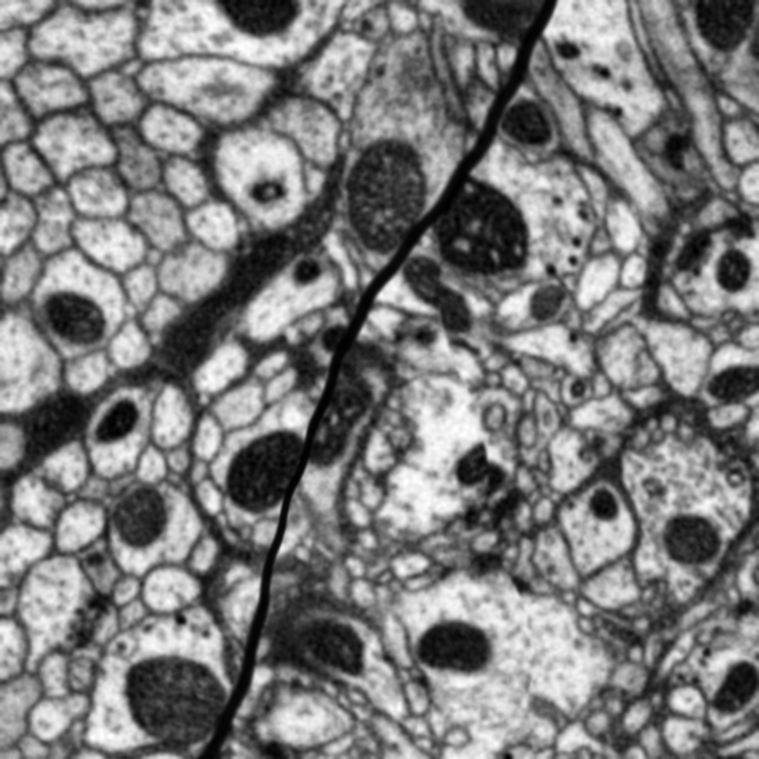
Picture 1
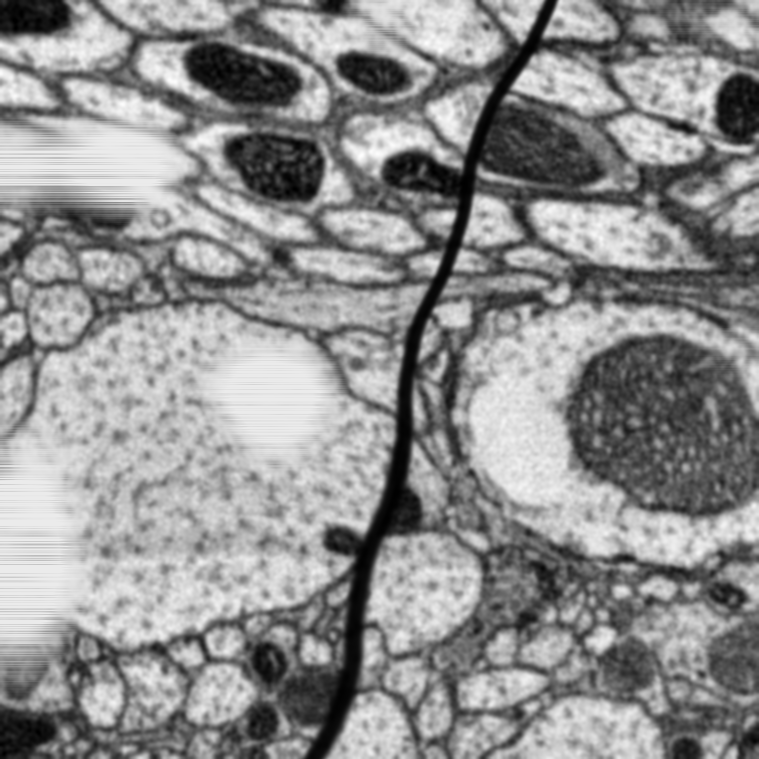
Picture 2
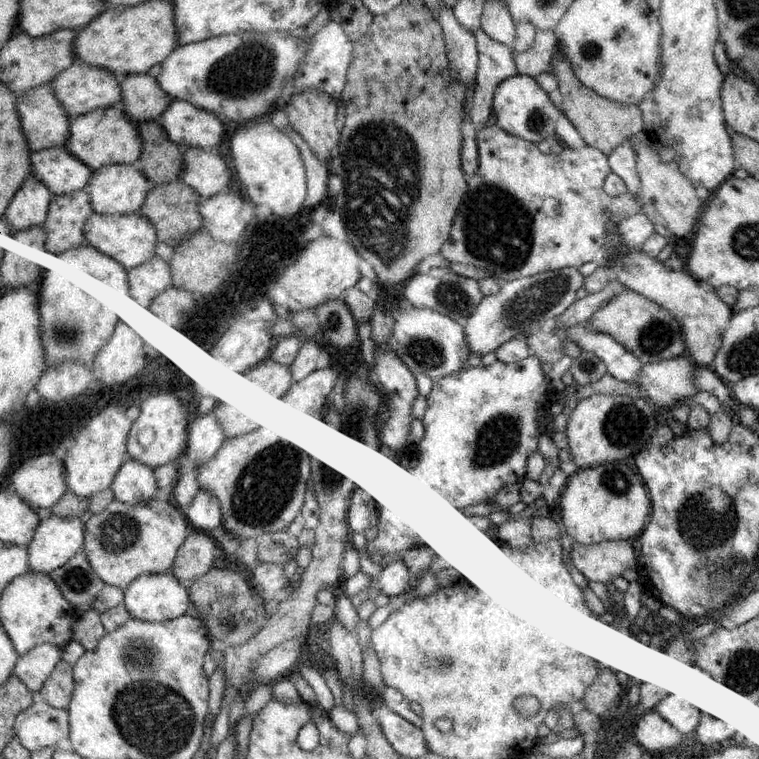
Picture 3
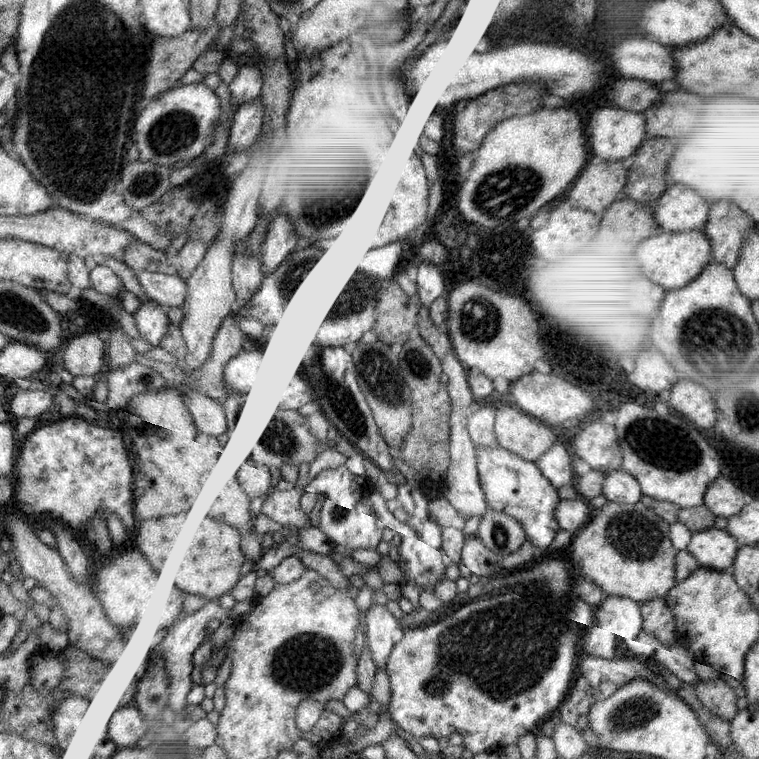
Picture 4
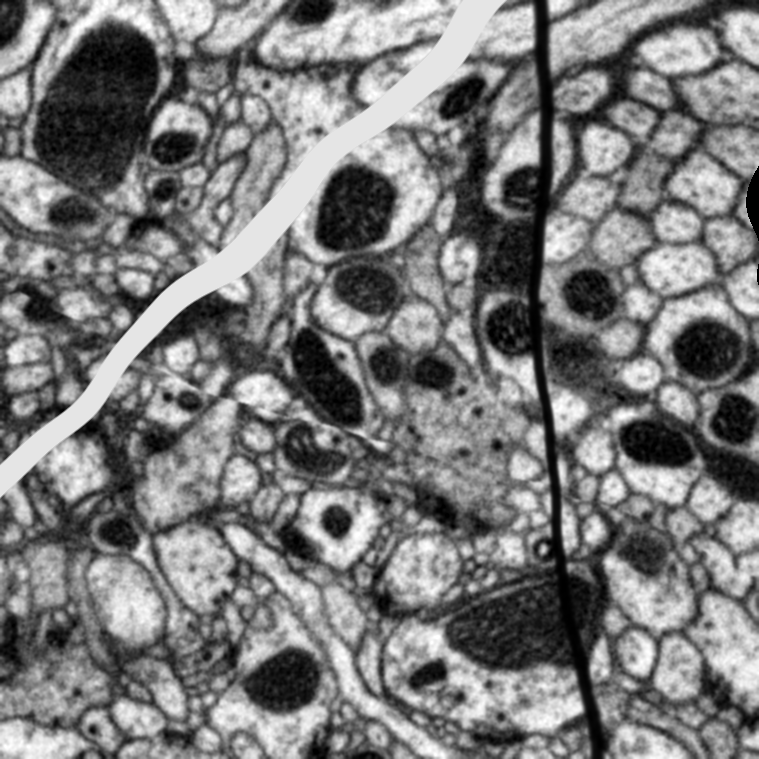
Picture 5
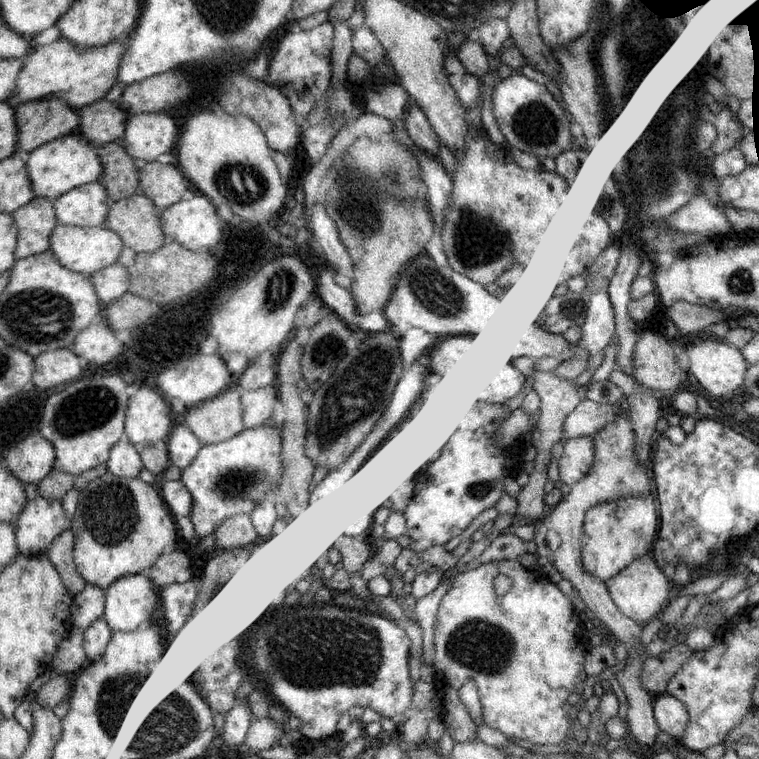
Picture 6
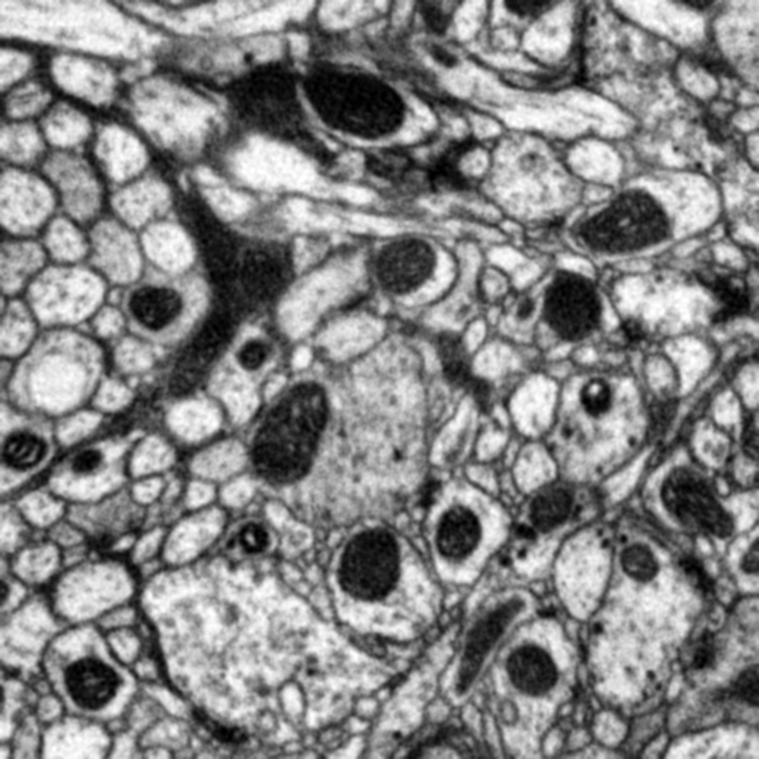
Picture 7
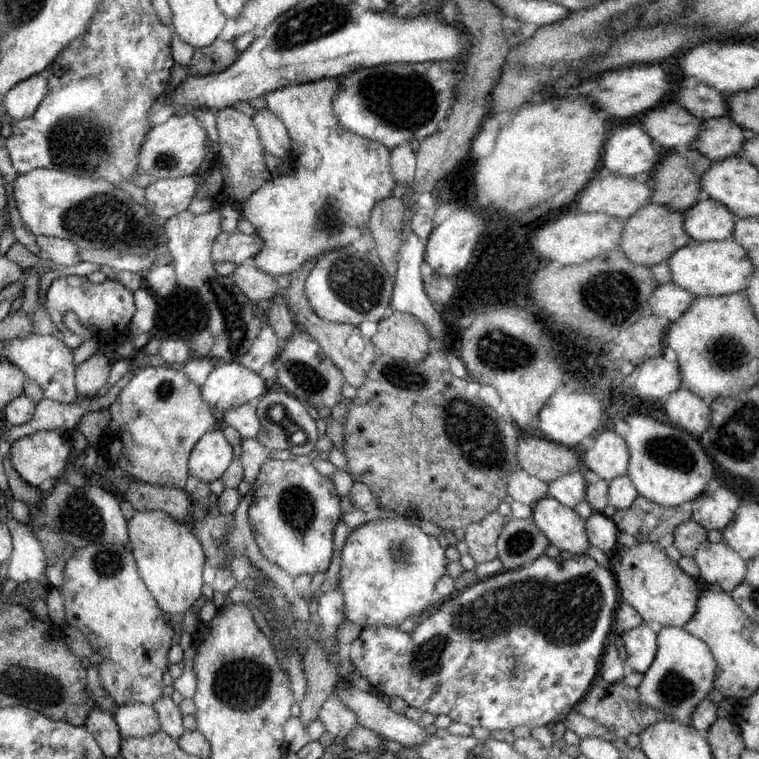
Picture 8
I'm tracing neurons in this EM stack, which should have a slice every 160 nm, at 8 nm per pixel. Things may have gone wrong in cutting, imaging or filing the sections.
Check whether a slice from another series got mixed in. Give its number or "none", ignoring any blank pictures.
2

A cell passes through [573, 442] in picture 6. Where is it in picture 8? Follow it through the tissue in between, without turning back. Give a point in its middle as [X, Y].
[212, 456]

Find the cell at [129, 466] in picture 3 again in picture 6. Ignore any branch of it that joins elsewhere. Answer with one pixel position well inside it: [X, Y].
[124, 460]

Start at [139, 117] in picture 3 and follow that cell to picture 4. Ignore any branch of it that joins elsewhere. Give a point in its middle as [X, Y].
[676, 116]

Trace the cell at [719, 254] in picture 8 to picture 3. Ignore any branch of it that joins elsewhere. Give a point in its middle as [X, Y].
[128, 239]

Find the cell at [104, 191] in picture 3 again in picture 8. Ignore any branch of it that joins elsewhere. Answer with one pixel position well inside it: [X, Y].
[707, 220]

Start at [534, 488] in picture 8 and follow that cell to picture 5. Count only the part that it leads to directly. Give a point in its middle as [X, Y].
[523, 469]

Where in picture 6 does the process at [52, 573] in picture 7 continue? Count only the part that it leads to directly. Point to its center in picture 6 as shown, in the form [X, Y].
[40, 520]

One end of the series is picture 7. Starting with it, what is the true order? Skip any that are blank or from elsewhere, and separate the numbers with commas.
7, 8, 5, 4, 6, 1, 3

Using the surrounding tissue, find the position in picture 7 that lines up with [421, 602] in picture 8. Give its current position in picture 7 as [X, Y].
[353, 608]

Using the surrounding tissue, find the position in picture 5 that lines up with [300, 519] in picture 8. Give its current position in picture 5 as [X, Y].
[335, 538]

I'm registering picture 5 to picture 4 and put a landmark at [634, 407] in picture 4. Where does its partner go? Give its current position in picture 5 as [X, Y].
[622, 403]

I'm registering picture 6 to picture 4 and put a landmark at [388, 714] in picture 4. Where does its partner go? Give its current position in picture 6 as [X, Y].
[409, 693]

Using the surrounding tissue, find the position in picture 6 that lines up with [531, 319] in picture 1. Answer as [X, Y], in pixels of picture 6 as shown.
[552, 330]

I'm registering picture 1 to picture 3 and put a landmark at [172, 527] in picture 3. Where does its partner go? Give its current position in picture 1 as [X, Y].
[189, 504]

